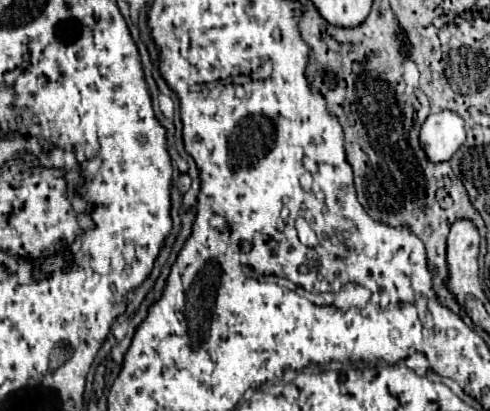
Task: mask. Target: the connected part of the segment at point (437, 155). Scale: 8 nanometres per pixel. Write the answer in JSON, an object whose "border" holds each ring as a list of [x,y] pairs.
{"border":[[[450,109],[430,113],[420,129],[420,143],[434,163],[452,159],[452,155],[464,145],[464,141],[464,119]]]}

